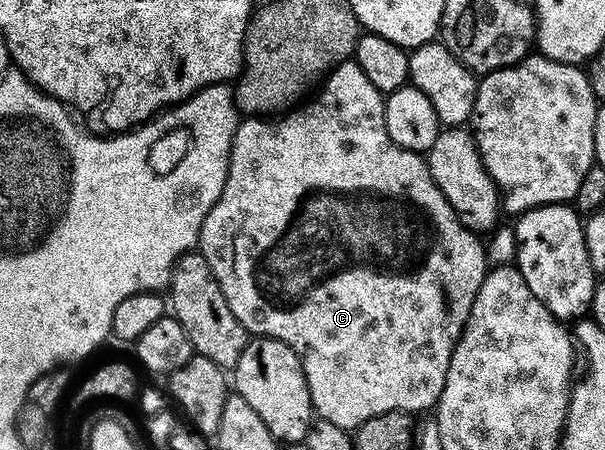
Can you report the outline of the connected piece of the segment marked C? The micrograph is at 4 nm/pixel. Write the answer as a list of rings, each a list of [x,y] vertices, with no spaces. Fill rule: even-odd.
[[[349,59],[343,61],[339,67],[328,74],[322,88],[307,103],[301,104],[299,107],[293,108],[291,111],[285,112],[275,119],[248,117],[237,124],[236,134],[232,140],[230,159],[228,160],[228,178],[222,187],[222,195],[216,200],[214,207],[210,207],[210,211],[202,223],[198,252],[205,257],[210,271],[213,272],[214,279],[218,281],[218,287],[222,289],[222,294],[225,295],[230,311],[234,313],[234,317],[238,319],[238,323],[245,328],[245,331],[249,335],[255,335],[256,337],[273,337],[276,340],[281,340],[282,343],[288,344],[300,357],[300,361],[304,366],[305,379],[309,387],[315,416],[321,421],[334,423],[334,427],[342,427],[343,429],[354,431],[359,425],[366,423],[366,419],[374,419],[378,415],[389,413],[390,411],[402,411],[403,413],[420,415],[423,409],[431,410],[436,402],[440,400],[442,387],[446,383],[446,371],[450,367],[450,359],[452,358],[456,341],[461,333],[464,332],[464,324],[470,315],[470,307],[474,303],[474,295],[478,295],[478,287],[482,287],[482,279],[490,268],[488,255],[485,253],[485,246],[485,242],[477,234],[473,233],[470,229],[464,228],[463,223],[456,217],[456,212],[450,207],[450,203],[446,203],[446,197],[442,195],[439,187],[432,182],[427,160],[414,150],[403,149],[391,141],[385,125],[385,98],[374,87],[374,83],[370,83],[370,79],[366,79],[366,75],[362,75],[362,67],[358,67],[355,60]]]

